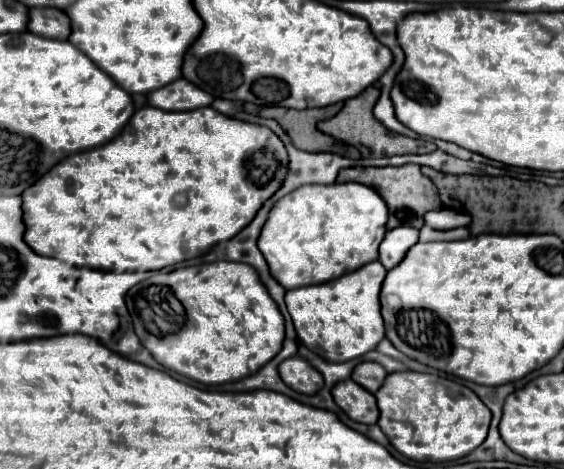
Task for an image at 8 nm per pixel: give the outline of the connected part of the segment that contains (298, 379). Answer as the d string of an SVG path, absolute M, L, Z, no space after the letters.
M300 356L286 358L278 366L278 372L280 372L282 382L286 386L290 386L294 392L300 392L300 394L316 394L322 388L322 384L324 384L322 374L318 370L314 370Z

